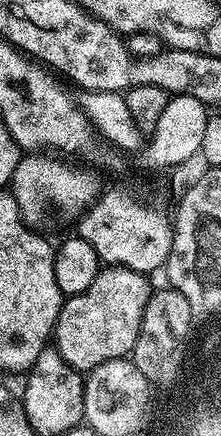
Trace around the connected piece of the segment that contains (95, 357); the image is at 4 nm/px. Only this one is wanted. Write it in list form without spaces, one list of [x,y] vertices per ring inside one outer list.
[[[118,265],[104,266],[89,289],[64,302],[53,332],[55,350],[80,373],[92,371],[101,361],[130,356],[140,342],[139,326],[150,293],[151,285],[144,272]]]

